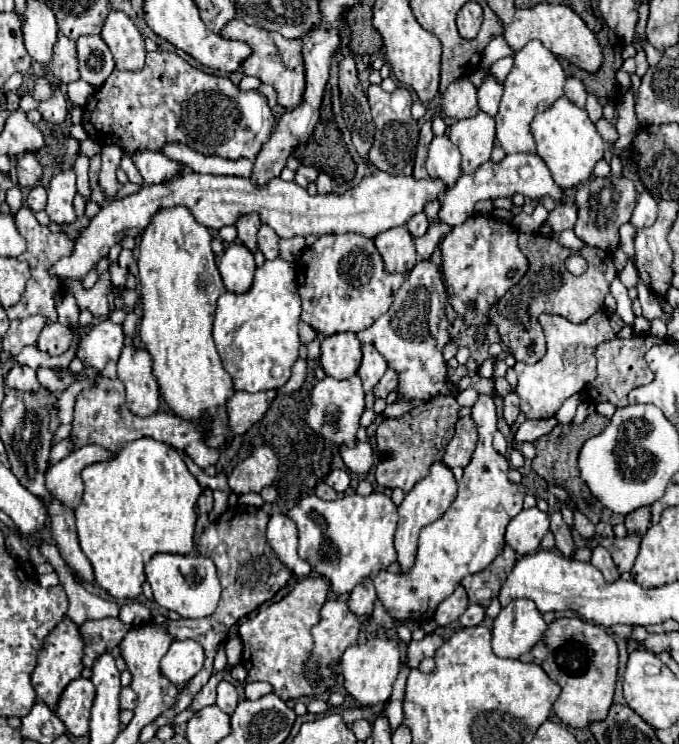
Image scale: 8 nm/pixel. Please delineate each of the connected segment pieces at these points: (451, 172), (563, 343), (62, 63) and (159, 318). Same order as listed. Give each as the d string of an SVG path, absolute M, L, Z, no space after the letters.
M439 136L433 138L427 154L427 170L431 178L441 178L447 186L453 186L461 176L461 152L459 148L447 138Z
M603 310L595 312L583 324L573 324L567 318L555 314L541 314L539 324L543 326L547 338L545 358L537 364L515 364L515 372L519 378L517 392L521 396L521 412L531 420L555 416L555 412L569 396L581 392L585 386L595 382L597 376L595 348L599 342L615 338L615 332L609 326L609 318Z
M59 34L59 40L53 48L53 60L51 60L51 72L57 80L63 84L79 80L79 70L77 70L77 50L75 42L69 40L67 36Z
M187 206L159 208L159 212L155 212L141 234L137 258L143 300L139 336L153 358L153 372L169 408L187 420L207 412L213 428L207 444L223 446L229 434L223 404L235 390L211 336L215 304L225 292L211 252L211 240L209 230L199 226Z

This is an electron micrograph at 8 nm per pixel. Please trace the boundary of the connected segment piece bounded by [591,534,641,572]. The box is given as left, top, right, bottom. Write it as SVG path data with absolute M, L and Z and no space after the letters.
M595 534L591 546L603 544L611 552L613 562L617 564L619 572L629 572L637 558L639 542L641 542L641 534L633 534L633 536L625 536L625 538L601 538Z

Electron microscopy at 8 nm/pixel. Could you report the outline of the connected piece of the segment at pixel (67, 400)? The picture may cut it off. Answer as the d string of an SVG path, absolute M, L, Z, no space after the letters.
M85 378L85 380L77 380L73 382L67 390L63 390L57 398L57 408L59 408L59 420L61 424L71 424L73 420L73 406L75 406L75 396L83 390L83 388L91 388L91 384L95 384L95 378Z

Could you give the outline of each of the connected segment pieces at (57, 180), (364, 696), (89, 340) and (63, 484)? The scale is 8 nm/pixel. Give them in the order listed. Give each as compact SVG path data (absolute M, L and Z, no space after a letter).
M63 170L51 178L49 186L49 202L47 202L47 216L55 224L71 224L77 220L73 198L77 194L75 190L75 172Z
M369 638L363 644L355 644L345 650L341 658L341 668L345 676L347 692L363 706L373 706L379 702L387 702L391 696L393 682L397 680L401 668L401 650L395 638Z
M111 320L87 326L77 344L75 356L83 362L85 368L101 372L109 360L117 360L123 350L123 328Z
M83 446L71 452L67 458L57 462L47 472L47 490L53 498L65 502L69 508L77 508L79 504L79 476L85 466L95 462L111 460L113 452L107 452L99 446Z

